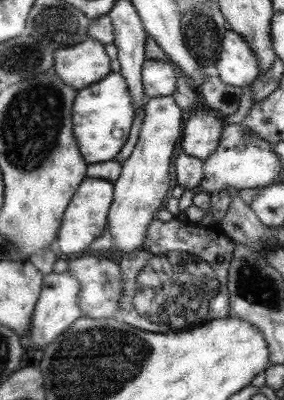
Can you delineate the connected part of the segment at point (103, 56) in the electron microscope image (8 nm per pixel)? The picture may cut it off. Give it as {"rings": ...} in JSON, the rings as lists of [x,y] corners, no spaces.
{"rings":[[[94,38],[54,51],[57,75],[77,90],[105,79],[112,72],[110,61],[105,44]]]}

